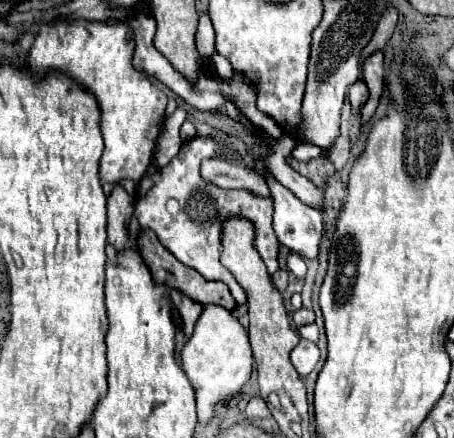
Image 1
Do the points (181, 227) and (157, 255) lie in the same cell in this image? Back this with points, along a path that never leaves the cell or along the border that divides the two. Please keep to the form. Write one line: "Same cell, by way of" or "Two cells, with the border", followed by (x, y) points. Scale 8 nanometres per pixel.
Two cells, with the border (140, 230), (154, 232), (162, 246), (169, 250), (182, 264), (193, 268), (204, 276), (206, 280), (223, 282), (231, 292)

